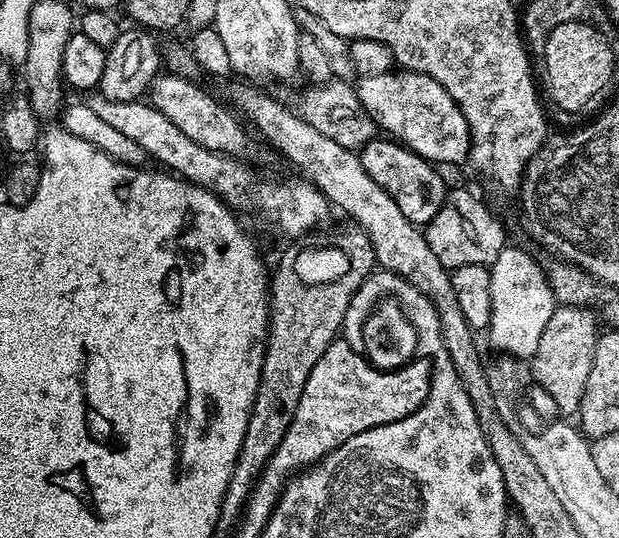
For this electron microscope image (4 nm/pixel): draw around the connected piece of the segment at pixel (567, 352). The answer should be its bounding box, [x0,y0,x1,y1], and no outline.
[528,305,600,417]

